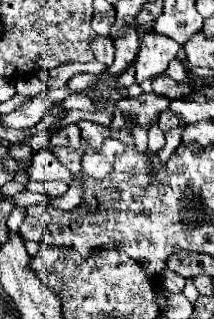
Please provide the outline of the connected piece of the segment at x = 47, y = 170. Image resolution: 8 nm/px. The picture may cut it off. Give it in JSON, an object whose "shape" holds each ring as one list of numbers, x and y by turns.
{"shape":[[50,149,34,153,32,167,28,169,28,175,34,181,62,180,68,184,74,179,70,171,54,159,54,153]]}

